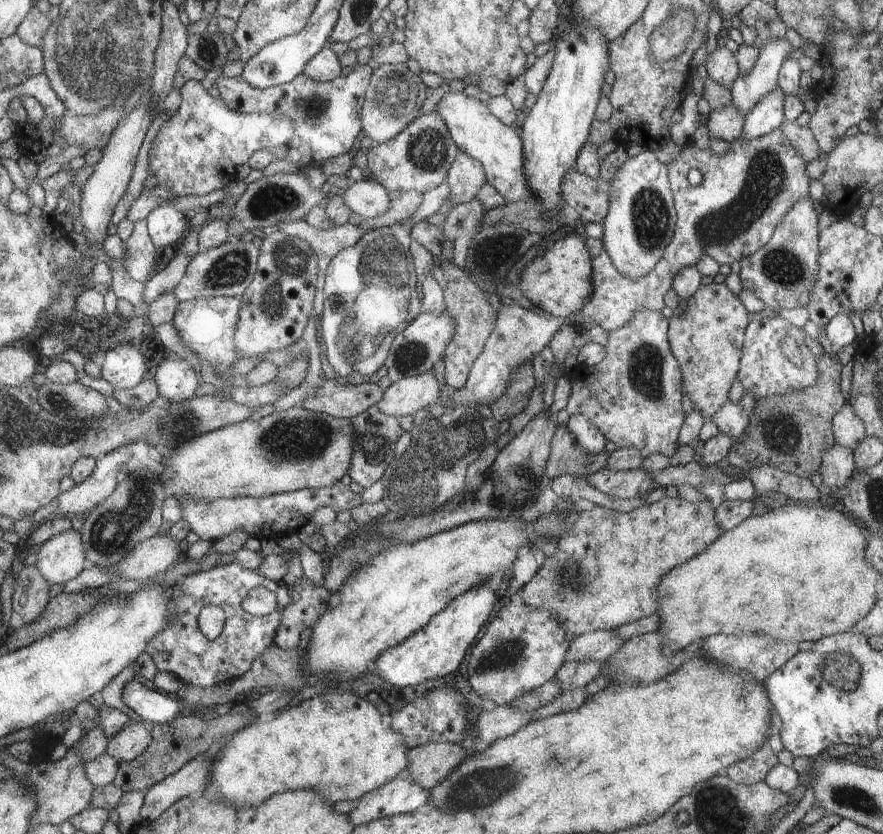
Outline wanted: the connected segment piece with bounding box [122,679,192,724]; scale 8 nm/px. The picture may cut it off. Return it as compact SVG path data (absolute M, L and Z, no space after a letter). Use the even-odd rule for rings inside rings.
M135 679L124 685L122 700L138 716L154 724L168 722L172 717L192 709L178 697L170 698L158 689L150 690Z

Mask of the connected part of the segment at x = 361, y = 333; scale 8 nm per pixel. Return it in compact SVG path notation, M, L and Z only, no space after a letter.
M398 222L368 231L354 246L341 250L324 270L320 326L328 362L344 380L353 371L375 379L396 336L422 312L410 256L412 226Z

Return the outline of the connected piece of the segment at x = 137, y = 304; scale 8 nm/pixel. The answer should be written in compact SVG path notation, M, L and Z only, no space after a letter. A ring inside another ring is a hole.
M112 259L107 263L112 272L113 282L111 289L116 298L126 298L135 307L136 314L148 316L148 306L143 302L143 290L145 283L135 281L124 268L124 265L117 260Z

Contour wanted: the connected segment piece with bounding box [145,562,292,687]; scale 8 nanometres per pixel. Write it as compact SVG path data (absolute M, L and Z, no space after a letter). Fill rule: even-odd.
M233 562L228 565L212 566L205 570L198 570L196 573L185 576L177 581L172 587L172 600L174 600L175 609L171 610L171 624L168 628L156 633L147 642L145 653L147 659L154 661L158 671L175 674L181 681L201 687L211 687L218 684L224 684L226 681L234 681L235 678L242 677L247 670L251 669L253 662L259 654L266 652L272 642L275 640L275 634L282 622L282 613L292 602L292 594L288 594L286 584L282 581L273 581L267 579L258 571L245 569L240 563ZM254 587L264 587L274 592L277 596L277 607L266 616L255 617L242 608L242 601L250 589ZM215 604L224 609L226 619L221 634L214 640L204 637L204 634L198 628L198 614L202 606ZM164 652L170 654L170 658L164 661Z

